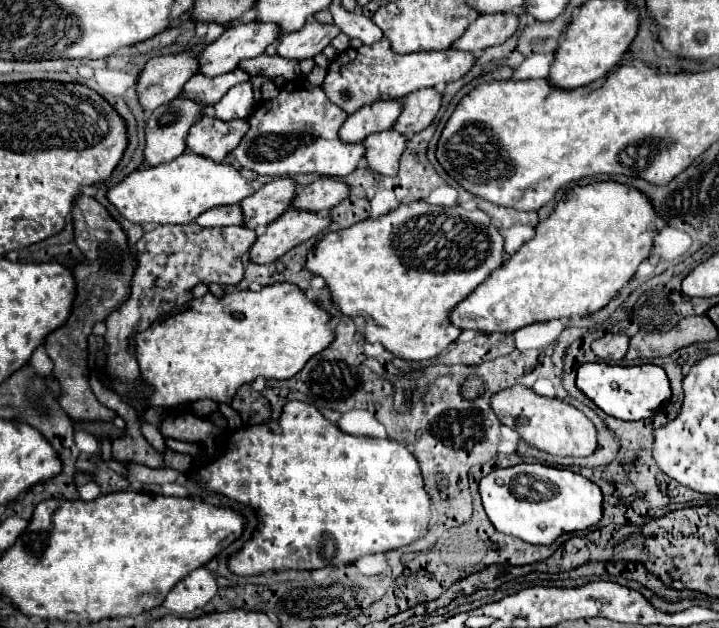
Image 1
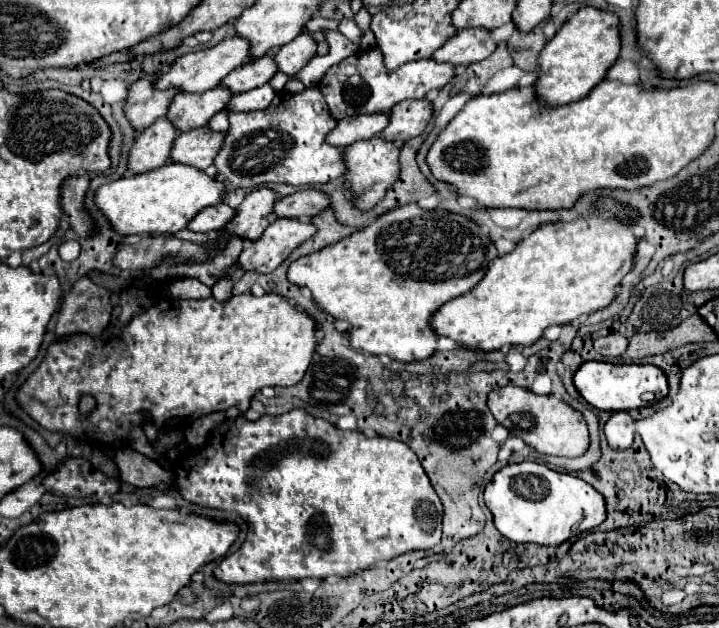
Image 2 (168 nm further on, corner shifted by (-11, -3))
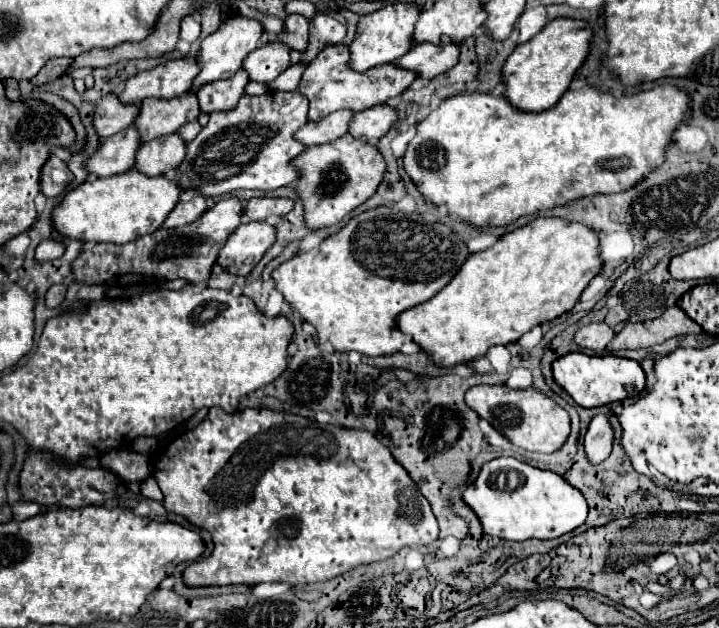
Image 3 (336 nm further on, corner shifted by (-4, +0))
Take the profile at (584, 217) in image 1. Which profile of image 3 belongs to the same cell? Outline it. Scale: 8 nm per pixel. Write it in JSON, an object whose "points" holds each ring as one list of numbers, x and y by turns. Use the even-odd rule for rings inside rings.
{"points":[[537,218,523,228,503,234,491,248,469,256,453,280,441,288,441,292,437,292,425,304,403,310,401,316,397,316,397,328,401,328,403,334,409,334,413,342,419,344,421,350,427,352,439,368,451,368,455,364,485,356,491,346,517,342,533,326,555,320,569,312,591,278,601,272,603,262,599,258,597,246,597,232,579,222,567,222,561,218]]}

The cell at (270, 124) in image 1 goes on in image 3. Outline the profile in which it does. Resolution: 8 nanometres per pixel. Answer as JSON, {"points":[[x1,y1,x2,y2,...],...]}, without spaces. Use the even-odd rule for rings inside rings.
{"points":[[269,90,261,96,241,96,239,104,231,112,213,112,209,116,207,126,191,140,187,142,187,154,183,162,175,168,177,172,177,186,183,190,197,190,205,198,217,198,223,194,229,194,233,190,277,190,281,186,289,186,297,180,297,170,289,164,297,156,297,152,303,150,303,144,293,140,293,132,301,128,307,122,307,98,295,90,295,92,275,92]]}

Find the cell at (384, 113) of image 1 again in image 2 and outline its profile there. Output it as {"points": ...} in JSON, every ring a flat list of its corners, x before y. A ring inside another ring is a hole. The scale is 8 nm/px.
{"points":[[372,113,372,115,358,115,352,119,340,119,336,131,328,135,328,143,338,147,348,147,362,139,372,139,380,135,388,127,388,113]]}

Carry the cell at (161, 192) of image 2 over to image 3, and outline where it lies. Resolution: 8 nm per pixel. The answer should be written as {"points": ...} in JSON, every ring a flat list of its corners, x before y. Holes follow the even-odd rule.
{"points":[[123,172,111,178,87,178,83,184,65,194,65,198,53,208,53,228,73,240,81,242,111,242,127,244,143,234,155,232,165,216,175,208,181,190,175,182,157,176,141,176,139,172]]}

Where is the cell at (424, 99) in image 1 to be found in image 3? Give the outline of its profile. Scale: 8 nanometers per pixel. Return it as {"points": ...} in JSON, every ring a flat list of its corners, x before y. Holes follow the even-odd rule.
{"points":[[373,106,353,114,349,122,349,134,355,136,357,140,377,144,377,140,387,134,387,130,393,126,395,120,397,120,397,112,393,108]]}

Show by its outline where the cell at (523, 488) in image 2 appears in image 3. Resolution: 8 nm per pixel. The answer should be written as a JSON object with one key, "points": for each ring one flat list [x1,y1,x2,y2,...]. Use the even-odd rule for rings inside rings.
{"points":[[495,458,485,462,475,482,463,492,463,502,477,514,485,534,513,542,559,538,579,528,589,510,583,494,559,474,529,466,515,458]]}

